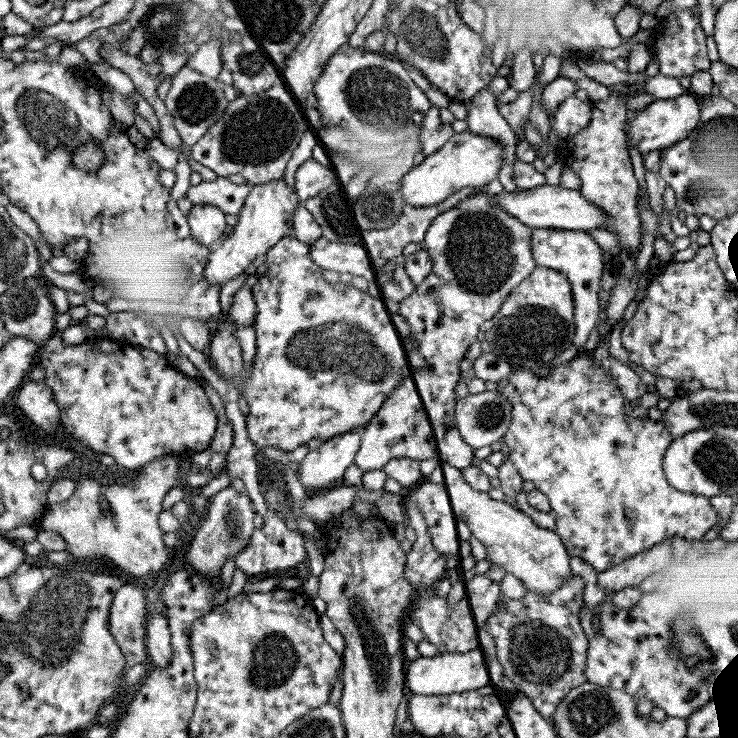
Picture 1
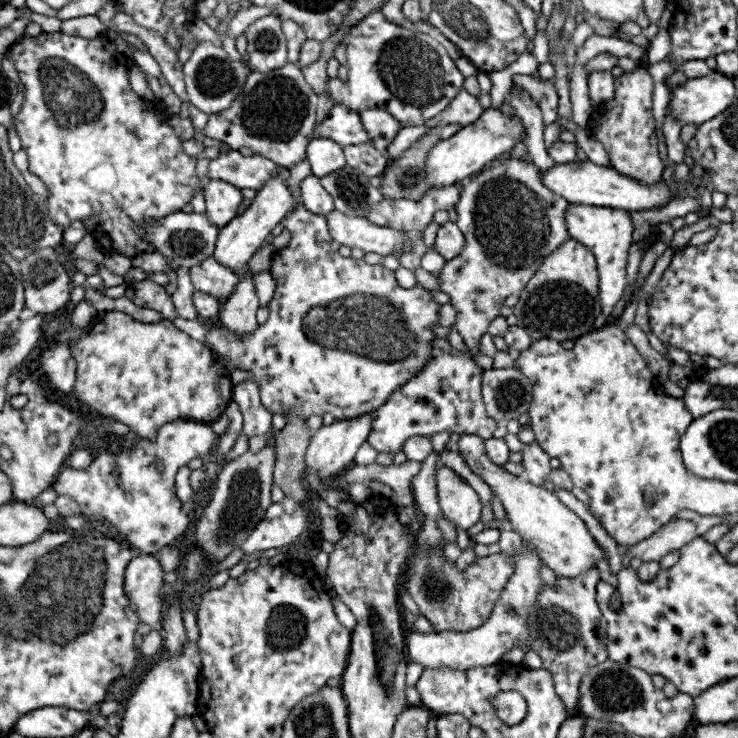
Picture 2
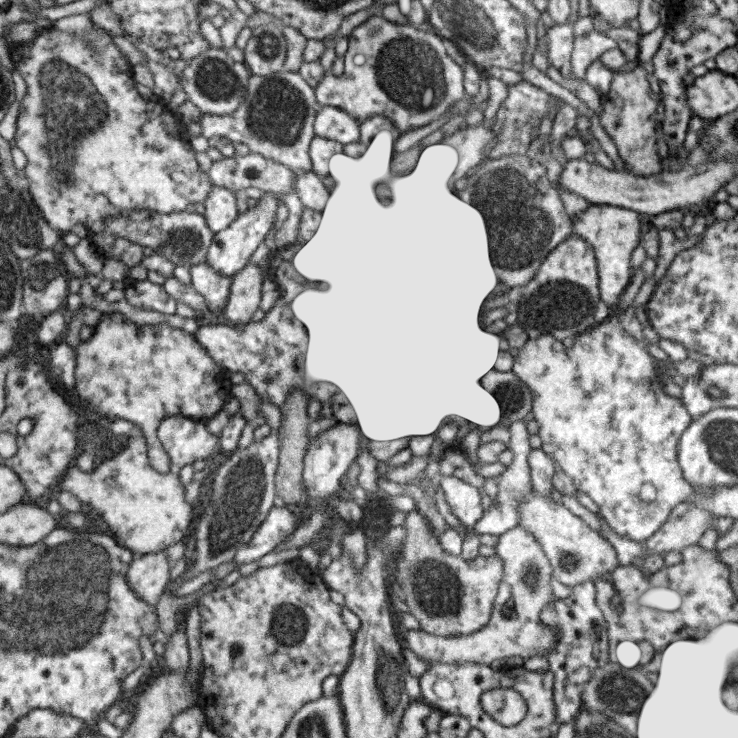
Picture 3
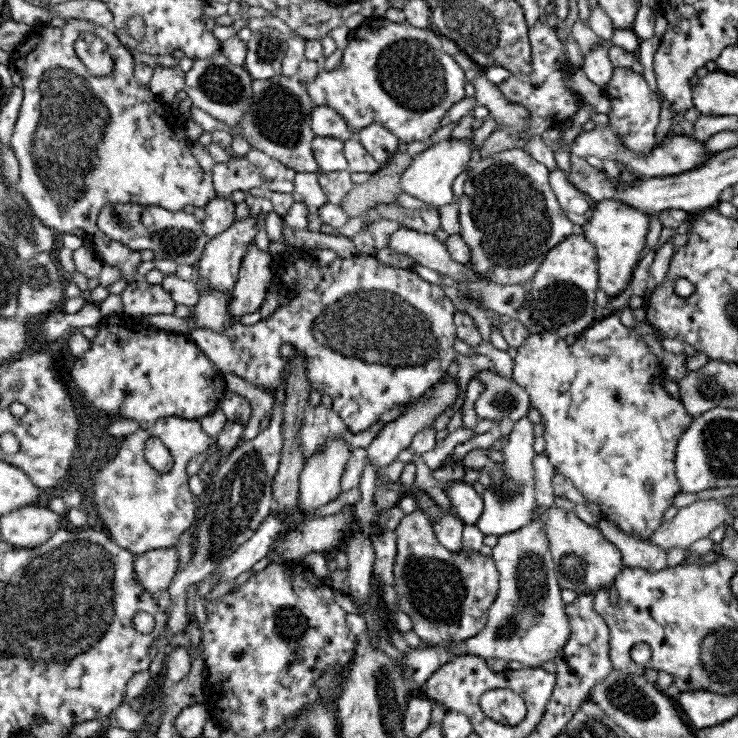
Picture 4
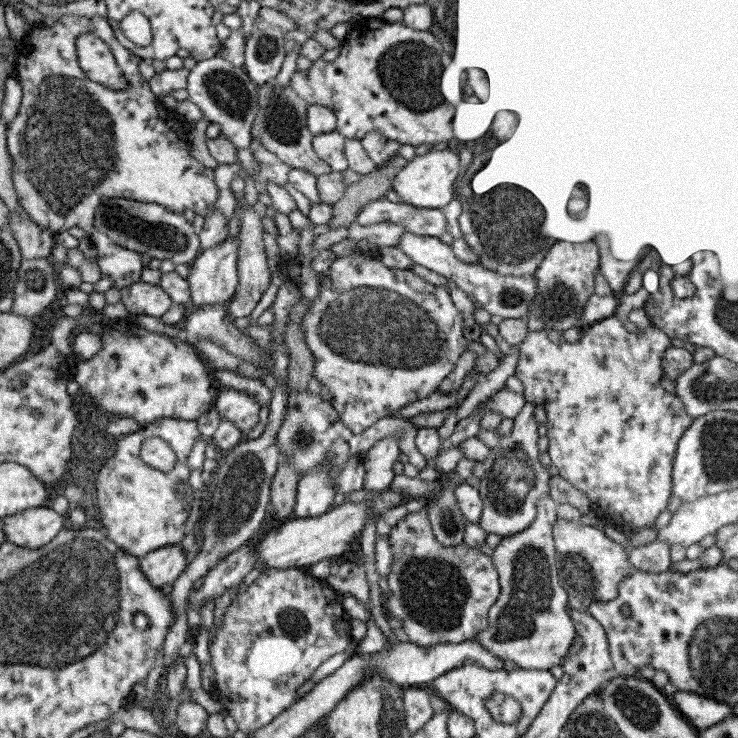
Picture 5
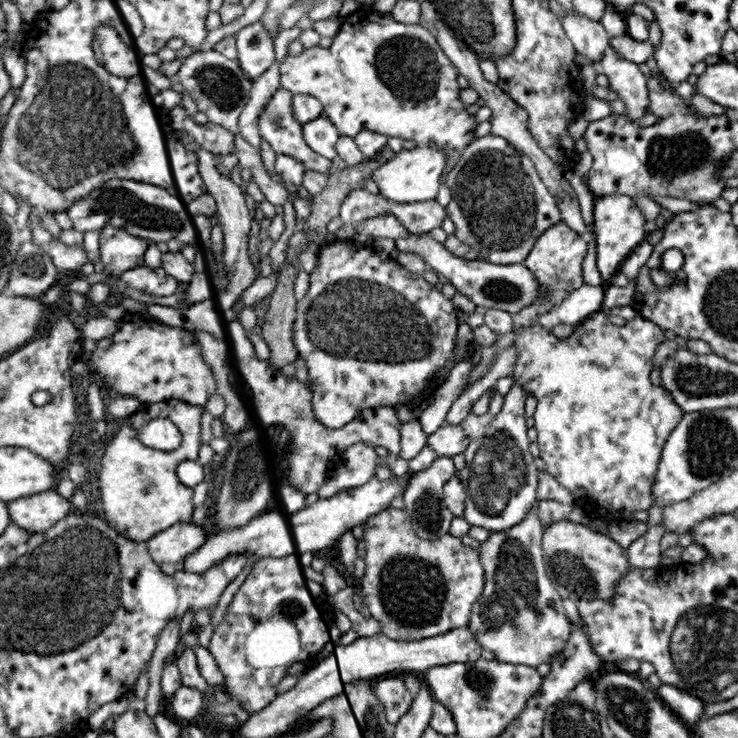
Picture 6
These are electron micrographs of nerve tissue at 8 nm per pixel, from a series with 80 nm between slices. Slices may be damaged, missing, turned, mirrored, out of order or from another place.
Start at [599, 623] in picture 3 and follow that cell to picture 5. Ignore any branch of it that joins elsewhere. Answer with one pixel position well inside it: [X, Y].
[587, 665]

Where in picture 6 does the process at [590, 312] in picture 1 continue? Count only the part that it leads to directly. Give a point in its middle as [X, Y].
[618, 226]

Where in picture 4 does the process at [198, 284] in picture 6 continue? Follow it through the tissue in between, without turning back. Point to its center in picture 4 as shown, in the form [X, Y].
[219, 265]

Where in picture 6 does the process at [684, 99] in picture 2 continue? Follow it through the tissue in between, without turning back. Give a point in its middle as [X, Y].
[726, 84]

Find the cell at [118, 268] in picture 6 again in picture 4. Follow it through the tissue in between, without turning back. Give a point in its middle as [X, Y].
[82, 141]

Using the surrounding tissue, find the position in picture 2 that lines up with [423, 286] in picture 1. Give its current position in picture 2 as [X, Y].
[453, 258]

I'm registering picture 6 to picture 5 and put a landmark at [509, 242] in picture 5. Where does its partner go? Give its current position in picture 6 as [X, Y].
[499, 235]

